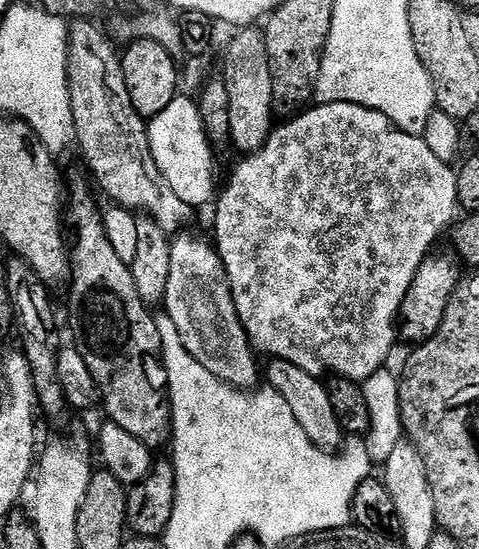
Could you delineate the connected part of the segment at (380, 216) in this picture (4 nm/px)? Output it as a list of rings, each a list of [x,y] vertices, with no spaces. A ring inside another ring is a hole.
[[[332,102],[315,103],[298,114],[291,124],[279,123],[261,150],[242,158],[238,169],[231,174],[230,181],[227,184],[225,181],[216,200],[218,209],[214,212],[212,240],[222,265],[226,267],[234,305],[246,336],[263,357],[266,355],[266,358],[287,360],[292,362],[292,366],[300,366],[300,370],[308,370],[308,374],[319,378],[325,377],[325,372],[330,372],[331,377],[343,376],[363,382],[377,371],[385,369],[388,350],[392,350],[396,343],[398,311],[404,302],[404,294],[408,294],[408,286],[412,286],[416,270],[420,270],[426,257],[431,255],[433,248],[430,247],[437,242],[438,235],[455,223],[454,212],[459,211],[458,173],[449,163],[440,161],[432,154],[422,136],[413,136],[400,130],[383,112],[348,102]]]

